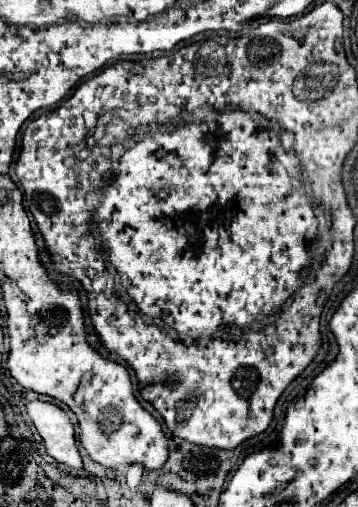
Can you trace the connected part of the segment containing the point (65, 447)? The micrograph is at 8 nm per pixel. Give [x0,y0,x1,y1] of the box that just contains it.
[27,401,83,469]

